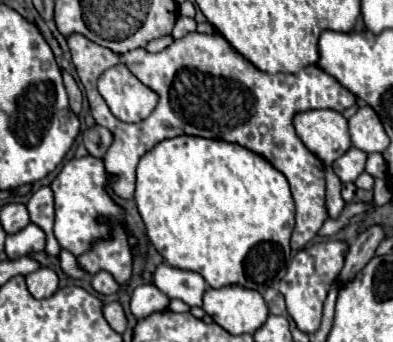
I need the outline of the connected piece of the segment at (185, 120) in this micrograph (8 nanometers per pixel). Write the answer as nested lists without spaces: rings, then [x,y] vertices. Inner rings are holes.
[[[190,32],[184,38],[174,40],[172,46],[158,54],[150,54],[144,48],[138,48],[126,52],[124,56],[116,56],[108,48],[98,46],[80,34],[72,34],[68,38],[68,46],[78,78],[86,88],[86,98],[90,102],[90,112],[96,124],[106,126],[114,136],[114,142],[104,156],[104,168],[110,176],[116,176],[116,180],[110,180],[110,188],[116,196],[124,200],[134,198],[136,164],[158,142],[184,134],[212,140],[222,138],[224,142],[236,142],[264,156],[278,172],[286,176],[296,204],[292,248],[304,248],[318,234],[320,226],[328,218],[324,164],[298,138],[294,130],[294,116],[314,108],[334,108],[344,112],[346,108],[356,104],[356,96],[346,90],[336,78],[332,78],[318,66],[308,66],[298,74],[260,72],[246,58],[234,52],[220,34]],[[120,62],[134,70],[134,76],[158,94],[158,106],[146,120],[138,124],[126,124],[118,120],[96,90],[98,76],[106,68]]]

